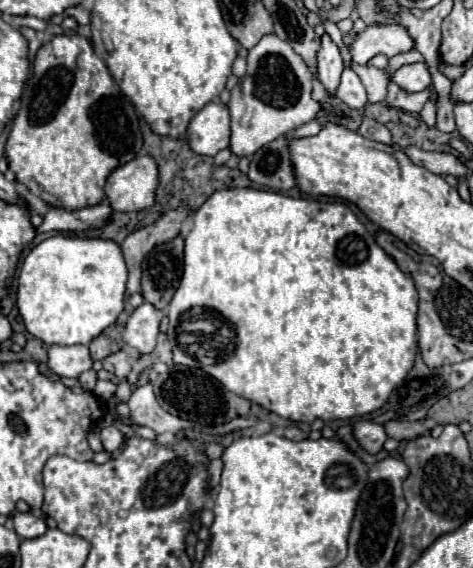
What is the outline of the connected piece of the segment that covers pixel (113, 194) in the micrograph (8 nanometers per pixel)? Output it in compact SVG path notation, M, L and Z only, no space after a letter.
M135 156L131 162L115 168L105 182L105 200L115 212L143 210L153 204L157 188L157 164L151 156Z

